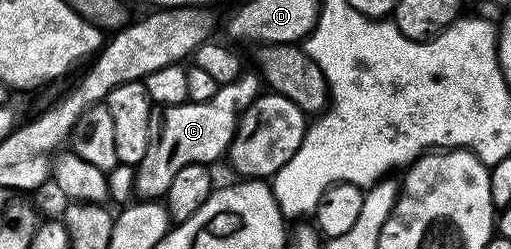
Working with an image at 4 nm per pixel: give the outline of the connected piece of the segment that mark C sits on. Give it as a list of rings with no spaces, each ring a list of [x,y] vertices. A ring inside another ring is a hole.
[[[245,72],[237,81],[217,88],[208,101],[188,101],[181,105],[169,105],[163,111],[164,118],[159,118],[158,132],[151,147],[136,166],[136,192],[140,199],[160,199],[170,187],[174,175],[182,167],[191,165],[211,166],[225,156],[240,116],[250,107],[250,103],[262,92],[262,81],[255,72]]]

